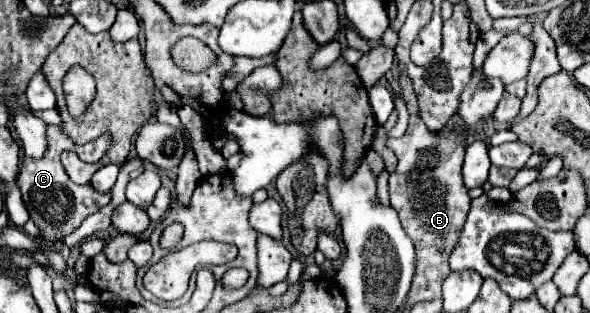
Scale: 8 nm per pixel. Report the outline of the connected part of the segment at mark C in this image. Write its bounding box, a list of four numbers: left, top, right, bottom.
[18,125,110,243]

